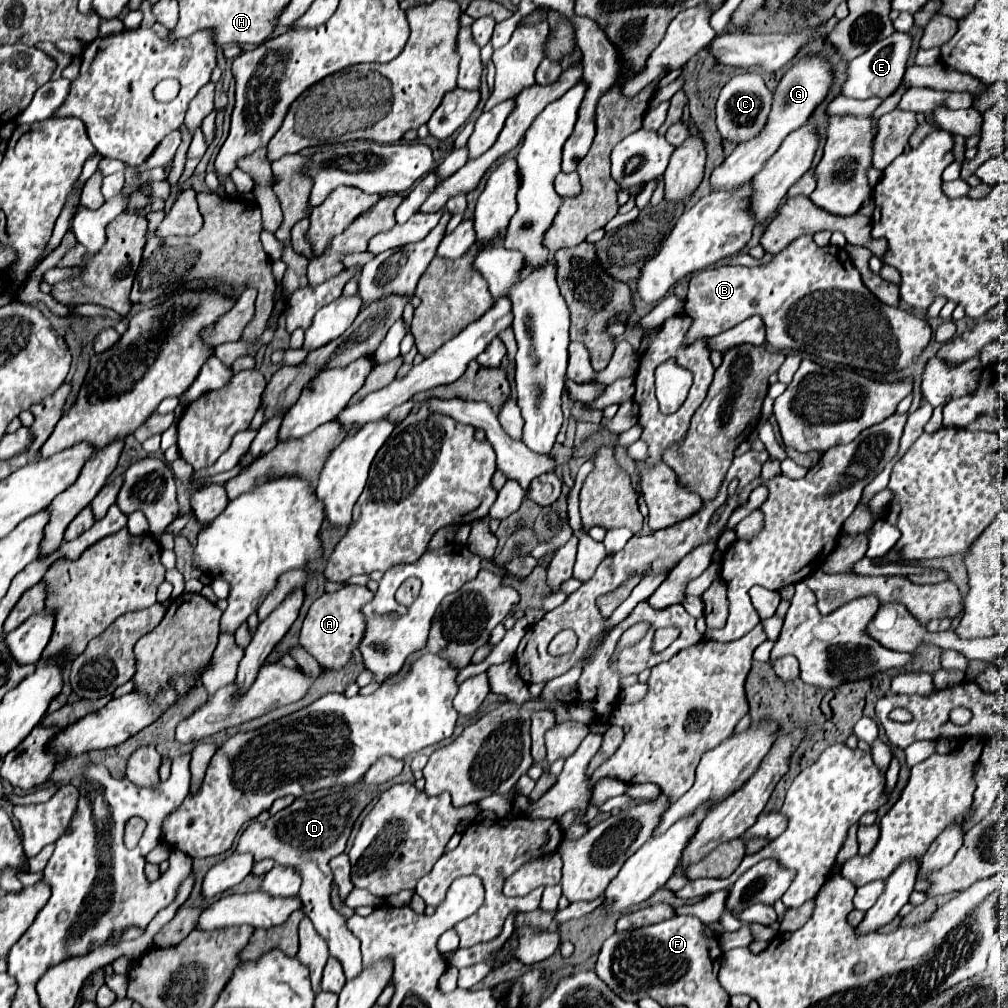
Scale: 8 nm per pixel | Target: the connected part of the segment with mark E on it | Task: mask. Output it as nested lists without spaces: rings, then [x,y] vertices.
[[[892,33],[890,37],[874,43],[864,55],[856,57],[848,67],[848,81],[844,83],[844,95],[854,99],[870,99],[870,97],[886,97],[890,95],[906,71],[906,59],[910,55],[910,35],[906,33]]]

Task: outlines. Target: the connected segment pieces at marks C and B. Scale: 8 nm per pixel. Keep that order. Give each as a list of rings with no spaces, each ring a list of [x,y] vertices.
[[[758,73],[734,75],[720,91],[716,103],[716,125],[720,135],[732,143],[752,139],[758,131],[762,131],[766,117],[770,113],[770,105],[772,105],[772,91],[764,85],[764,79]]]
[[[802,235],[784,251],[772,257],[768,265],[756,267],[716,267],[702,269],[690,277],[686,295],[686,315],[692,319],[684,345],[698,339],[710,339],[738,325],[746,317],[760,315],[766,323],[766,343],[774,349],[798,349],[818,355],[832,363],[842,363],[854,369],[868,369],[872,373],[888,373],[908,367],[932,337],[926,319],[916,317],[900,307],[880,303],[868,287],[860,281],[858,269],[850,263],[850,255],[834,245],[818,247],[812,235]]]

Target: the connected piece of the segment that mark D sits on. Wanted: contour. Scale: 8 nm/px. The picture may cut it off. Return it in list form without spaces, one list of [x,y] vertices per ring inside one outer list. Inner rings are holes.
[[[358,785],[348,787],[344,791],[330,793],[322,799],[304,801],[296,799],[290,807],[278,811],[274,817],[270,817],[266,823],[250,823],[250,827],[242,833],[238,841],[238,851],[250,851],[254,853],[256,861],[272,857],[276,863],[292,865],[302,873],[302,903],[304,911],[314,923],[316,931],[326,939],[330,947],[330,955],[336,957],[348,979],[356,977],[362,971],[362,955],[360,955],[360,943],[352,935],[352,931],[346,927],[346,919],[340,911],[332,907],[330,893],[332,893],[332,871],[328,867],[328,861],[340,853],[344,853],[350,831],[364,811],[364,807],[382,793],[380,791],[366,791]]]

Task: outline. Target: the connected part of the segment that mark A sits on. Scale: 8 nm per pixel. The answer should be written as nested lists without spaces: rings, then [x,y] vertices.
[[[342,587],[334,593],[324,593],[320,599],[316,599],[304,619],[304,627],[300,633],[300,645],[326,669],[340,669],[344,667],[352,653],[358,649],[358,643],[362,639],[366,621],[360,613],[362,605],[372,599],[372,593],[366,587]]]

